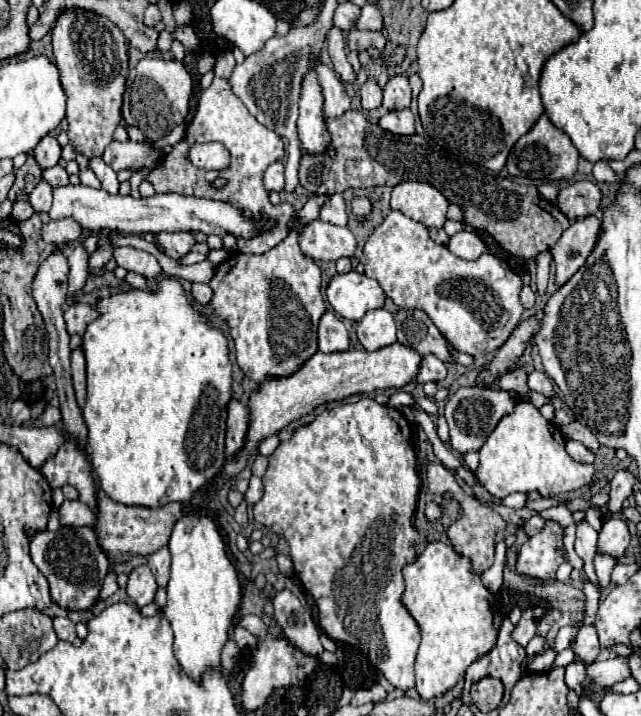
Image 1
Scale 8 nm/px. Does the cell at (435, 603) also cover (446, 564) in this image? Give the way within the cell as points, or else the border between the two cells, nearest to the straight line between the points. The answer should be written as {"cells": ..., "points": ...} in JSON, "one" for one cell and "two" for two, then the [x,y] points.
{"cells":"one","points":[[431,583]]}

